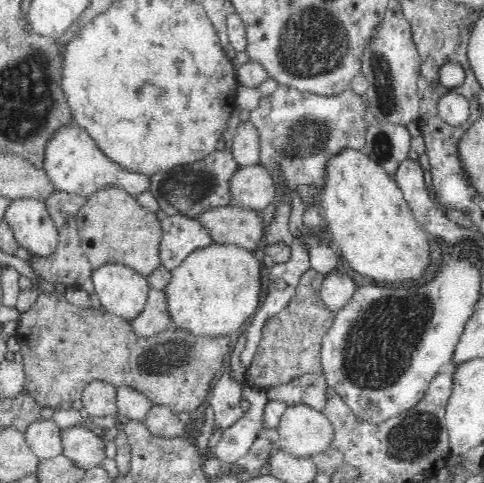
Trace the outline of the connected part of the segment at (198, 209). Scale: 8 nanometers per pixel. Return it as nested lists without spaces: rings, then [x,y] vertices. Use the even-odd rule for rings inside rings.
[[[216,149],[202,160],[188,162],[178,168],[173,167],[164,174],[154,174],[152,176],[152,192],[158,198],[160,211],[198,218],[210,209],[235,203],[234,196],[232,196],[232,177],[239,167],[232,151]],[[160,175],[163,175],[161,181]]]

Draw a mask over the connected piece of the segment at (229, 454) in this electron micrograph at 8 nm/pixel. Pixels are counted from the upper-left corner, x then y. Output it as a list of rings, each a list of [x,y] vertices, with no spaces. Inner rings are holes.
[[[247,379],[240,383],[240,416],[223,429],[223,435],[215,445],[215,454],[222,464],[236,464],[236,462],[252,448],[258,436],[265,436],[265,408],[270,402],[267,389],[260,388]]]

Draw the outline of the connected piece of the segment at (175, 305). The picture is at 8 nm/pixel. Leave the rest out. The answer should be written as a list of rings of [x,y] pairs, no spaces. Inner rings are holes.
[[[213,243],[194,250],[182,260],[182,264],[171,270],[171,279],[165,290],[172,325],[187,328],[200,336],[226,336],[246,326],[258,311],[262,298],[262,265],[257,251],[240,245]]]

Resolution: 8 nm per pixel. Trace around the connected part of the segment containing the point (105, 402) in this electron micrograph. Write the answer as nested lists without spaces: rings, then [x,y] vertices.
[[[90,381],[84,387],[81,400],[91,416],[118,415],[117,387],[107,381]]]

